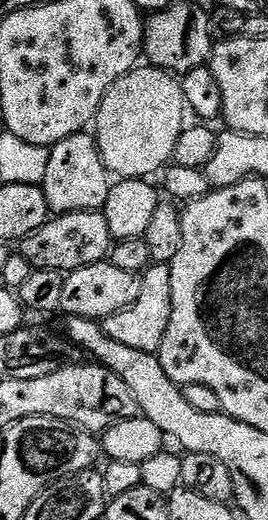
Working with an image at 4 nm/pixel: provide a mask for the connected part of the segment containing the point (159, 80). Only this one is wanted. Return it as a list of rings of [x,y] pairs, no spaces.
[[[143,68],[132,69],[109,87],[93,122],[101,159],[107,172],[119,179],[147,179],[150,173],[158,174],[174,158],[177,139],[185,128],[185,102],[179,81],[163,69]]]

